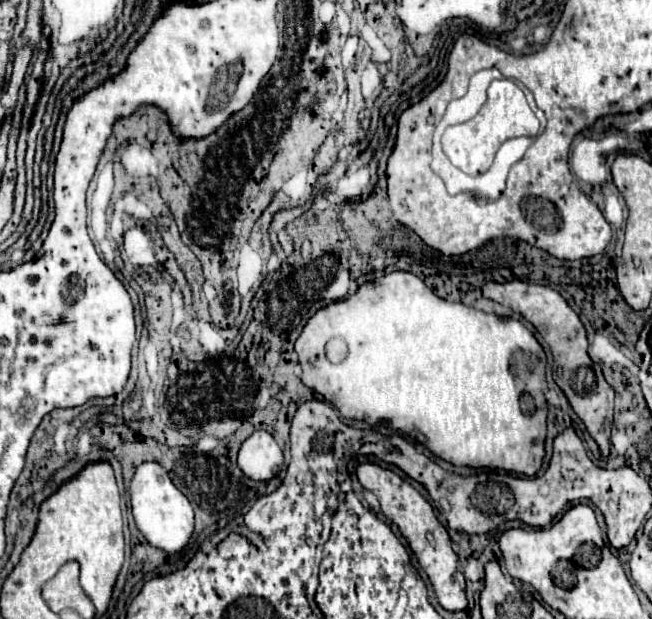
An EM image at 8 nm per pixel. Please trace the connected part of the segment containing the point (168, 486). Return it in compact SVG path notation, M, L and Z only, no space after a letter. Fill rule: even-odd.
M143 462L137 466L129 484L129 500L135 524L151 546L173 554L189 542L193 532L193 508L187 496L171 482L167 470L159 462Z

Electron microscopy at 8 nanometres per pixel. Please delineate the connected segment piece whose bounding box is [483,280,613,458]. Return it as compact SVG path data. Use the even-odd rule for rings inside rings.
M511 280L505 284L485 282L483 296L503 306L509 306L513 312L519 312L527 322L531 322L537 328L537 332L549 344L553 360L555 360L553 380L567 396L575 414L587 426L587 432L599 444L601 454L607 458L609 456L609 432L613 424L613 388L605 382L601 370L595 368L593 360L587 354L585 328L579 316L575 314L575 310L565 302L565 298L557 290L549 286L541 286L541 284L521 282L521 280Z

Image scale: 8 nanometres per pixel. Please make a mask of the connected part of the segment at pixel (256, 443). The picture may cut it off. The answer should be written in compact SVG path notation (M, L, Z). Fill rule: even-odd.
M257 430L241 444L237 464L251 480L271 480L283 466L283 452L267 430Z

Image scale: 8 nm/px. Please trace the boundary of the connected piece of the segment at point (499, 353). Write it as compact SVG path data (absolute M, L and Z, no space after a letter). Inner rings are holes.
M391 272L379 280L365 282L363 286L359 286L359 290L353 296L339 300L339 302L331 302L329 306L317 310L315 316L311 316L309 322L305 324L305 328L301 330L301 334L295 342L295 352L299 354L299 364L303 370L301 382L307 388L319 392L327 402L335 404L345 418L365 420L369 424L389 422L395 430L409 434L411 438L415 438L423 446L427 446L435 456L439 456L455 466L503 468L503 470L525 474L525 476L535 476L541 468L541 462L545 456L545 432L547 432L547 426L545 426L547 404L545 404L545 396L543 396L547 356L545 356L541 344L535 340L535 336L519 320L501 318L497 314L487 314L487 312L469 308L461 302L447 302L447 300L439 298L433 290L429 290L425 286L425 282L419 280L415 274ZM525 394L533 400L533 408L527 412L523 410L523 404L521 404L521 398Z

